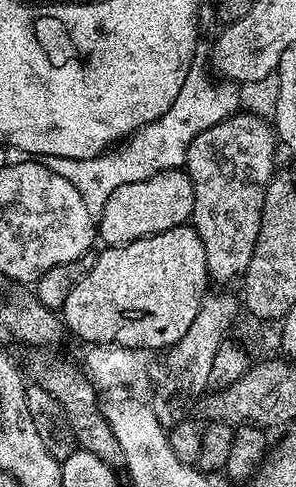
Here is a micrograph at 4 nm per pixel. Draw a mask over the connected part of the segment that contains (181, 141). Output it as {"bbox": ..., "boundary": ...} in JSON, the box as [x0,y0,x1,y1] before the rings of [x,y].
{"bbox":[149,42,240,174],"boundary":[[[205,42],[198,43],[194,60],[179,95],[175,96],[175,101],[167,108],[167,112],[149,125],[157,126],[157,174],[161,171],[182,169],[185,165],[187,148],[195,136],[238,113],[240,109],[240,87],[236,83],[218,80],[216,77],[207,78],[205,66],[207,70],[210,60],[210,45],[208,43],[205,45]]]}

